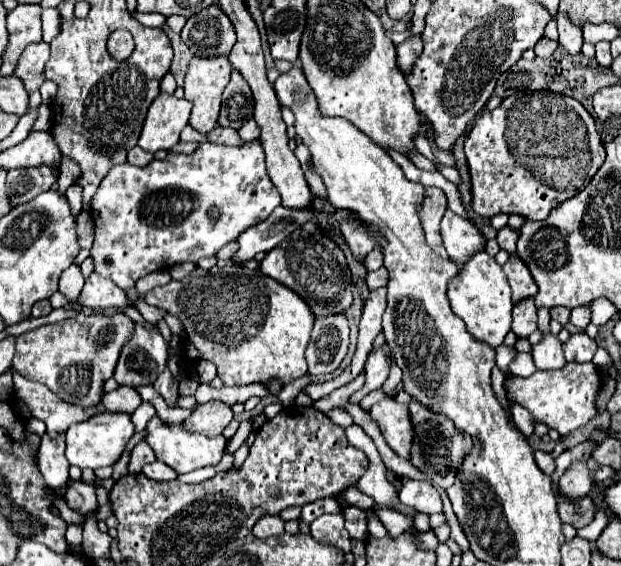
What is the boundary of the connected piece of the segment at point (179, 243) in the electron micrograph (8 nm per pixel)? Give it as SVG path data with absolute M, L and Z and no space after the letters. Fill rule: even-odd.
M255 140L255 142L247 142L243 144L241 148L233 148L233 146L221 146L221 144L211 144L211 142L203 142L199 146L199 150L191 156L187 154L173 154L169 152L163 160L151 160L147 166L133 166L133 164L119 164L115 168L111 168L111 172L103 178L97 194L91 198L91 216L93 216L93 224L95 224L95 242L93 242L93 248L91 248L91 258L95 260L95 272L99 272L101 276L107 276L111 278L119 288L127 290L131 286L135 286L135 282L143 276L147 276L149 272L155 272L155 270L161 270L161 268L171 268L173 264L177 262L193 262L197 264L199 258L205 258L205 256L215 256L227 242L235 240L245 228L249 226L255 226L259 222L263 222L275 206L279 206L281 200L279 200L279 192L277 188L271 184L269 176L267 176L267 170L265 170L265 160L263 160L263 148L261 148L261 142ZM209 208L219 208L221 210L221 218L219 220L211 220L207 216L207 210Z

